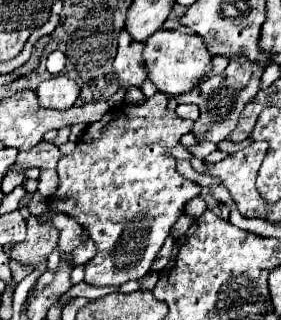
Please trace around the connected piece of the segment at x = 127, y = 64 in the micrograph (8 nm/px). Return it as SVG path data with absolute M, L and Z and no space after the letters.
M126 29L120 31L118 35L118 55L114 59L114 71L118 85L128 89L128 87L140 87L146 79L148 73L142 65L142 49L144 43L134 41Z

